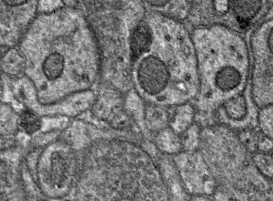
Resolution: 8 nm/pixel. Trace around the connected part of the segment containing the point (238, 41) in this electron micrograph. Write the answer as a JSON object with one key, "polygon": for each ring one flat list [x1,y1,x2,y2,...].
{"polygon":[[223,25,194,28,190,36,198,62,199,91,191,102,197,112,215,112,224,103,242,95,248,77,248,54,243,34]]}

